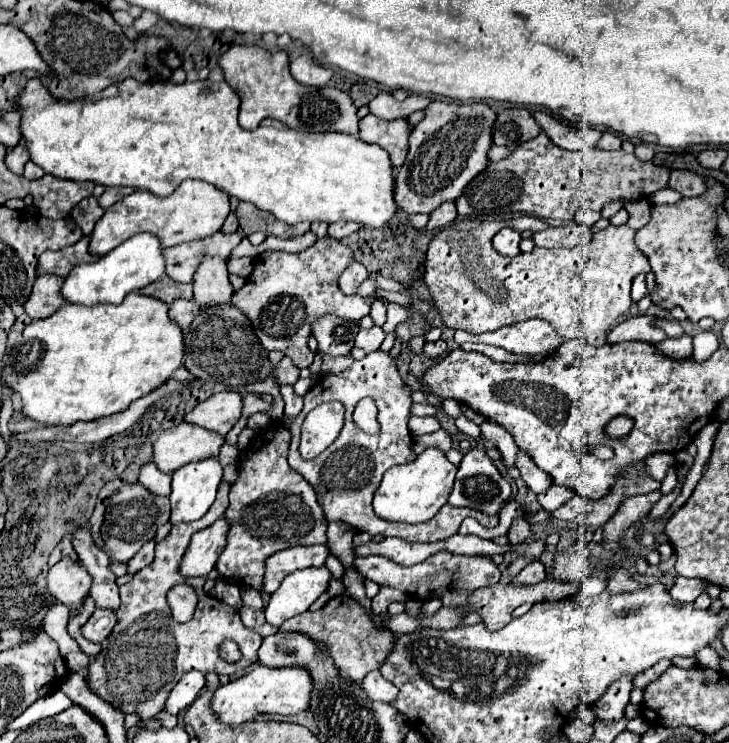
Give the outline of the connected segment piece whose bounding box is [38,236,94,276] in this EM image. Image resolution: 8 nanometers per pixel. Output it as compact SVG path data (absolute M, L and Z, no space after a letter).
M84 236L78 244L58 250L58 252L44 252L38 260L38 274L58 274L68 276L68 272L80 264L92 262L94 256L88 252L88 236Z

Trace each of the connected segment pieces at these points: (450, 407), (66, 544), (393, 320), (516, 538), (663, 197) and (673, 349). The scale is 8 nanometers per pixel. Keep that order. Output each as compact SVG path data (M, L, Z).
M452 398L442 400L442 410L444 410L450 418L460 418L460 416L466 416L466 414L464 414L464 410L462 410L462 406L460 406L460 402L456 402L456 400L452 400Z
M64 536L64 538L58 542L58 546L54 548L54 552L50 554L50 566L54 566L62 556L70 556L70 558L78 560L78 558L76 558L76 552L74 552L74 548L72 548L72 538L70 538L70 536Z
M383 298L387 303L386 322L382 326L384 332L394 333L396 325L407 321L412 317L410 310L406 307L399 306L397 303L392 303Z
M524 518L514 520L514 524L512 524L510 530L508 530L508 540L510 540L510 544L526 542L530 536L532 536L532 524L528 524L528 520L524 520Z
M662 188L662 190L654 192L654 196L650 196L652 204L674 204L678 200L682 200L682 194L672 188Z
M682 336L678 340L672 340L672 338L666 338L664 342L658 342L654 344L656 350L664 356L670 356L674 360L686 360L692 356L692 338L690 336Z

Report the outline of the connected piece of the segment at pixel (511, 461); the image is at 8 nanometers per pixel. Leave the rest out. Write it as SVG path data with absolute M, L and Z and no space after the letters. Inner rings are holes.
M488 420L480 424L480 432L482 432L482 438L484 438L484 440L492 442L492 444L502 452L504 464L506 464L508 468L514 468L514 466L516 466L518 448L516 448L512 436L510 436L504 428L500 428L500 426L496 426L496 424L488 422Z

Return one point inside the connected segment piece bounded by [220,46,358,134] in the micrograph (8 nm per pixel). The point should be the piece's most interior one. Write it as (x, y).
(267, 90)

